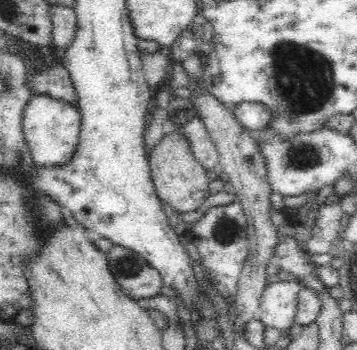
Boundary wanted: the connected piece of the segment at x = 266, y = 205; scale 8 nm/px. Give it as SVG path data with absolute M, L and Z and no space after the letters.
M191 82L188 86L192 90L191 101L197 107L200 119L208 129L210 138L216 145L220 155L220 171L222 171L231 185L236 189L237 200L242 205L242 211L247 218L246 229L249 251L240 273L237 294L235 295L235 327L239 331L249 321L257 319L261 297L267 289L267 266L270 257L274 254L274 247L279 243L280 236L277 228L271 222L271 215L277 211L271 203L271 195L274 193L268 180L266 159L260 152L255 139L248 134L247 130L233 118L232 112L225 109L223 102L220 102L206 89L198 89Z

